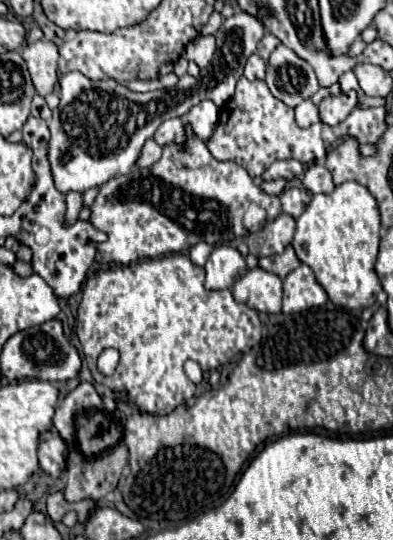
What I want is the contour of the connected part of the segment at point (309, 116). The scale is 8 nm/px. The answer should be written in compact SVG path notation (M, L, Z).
M304 100L304 102L300 102L296 108L294 108L294 112L296 112L296 124L300 126L300 128L308 128L308 126L312 126L312 124L316 124L320 118L318 118L318 108L316 108L316 104L312 102L312 100Z

